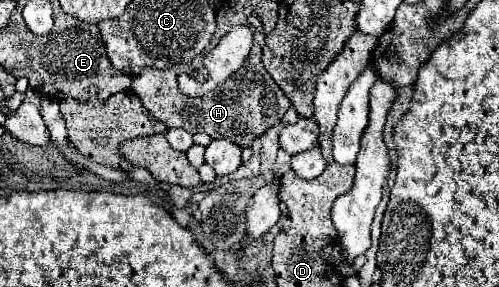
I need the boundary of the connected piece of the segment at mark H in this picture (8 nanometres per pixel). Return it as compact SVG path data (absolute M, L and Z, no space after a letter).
M248 59L218 89L214 89L202 97L188 97L178 89L174 67L166 69L166 71L158 71L158 69L148 67L146 71L142 71L140 75L134 77L132 91L142 99L146 109L156 119L166 123L168 129L182 127L188 133L208 133L214 139L226 137L226 139L232 139L240 147L250 147L252 141L258 137L252 137L252 127L248 127L248 115L240 115L240 99L242 99L240 89L246 89L246 77L248 77Z

